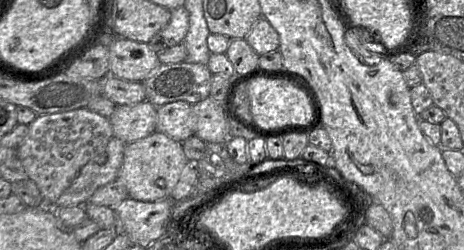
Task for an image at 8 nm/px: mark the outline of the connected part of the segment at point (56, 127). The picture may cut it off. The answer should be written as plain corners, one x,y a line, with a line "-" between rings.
87,107
71,111
37,115
29,125
29,132
16,148
17,157
28,175
38,186
44,205
53,208
63,192
89,162
104,164
107,145
114,137
109,118
90,111

